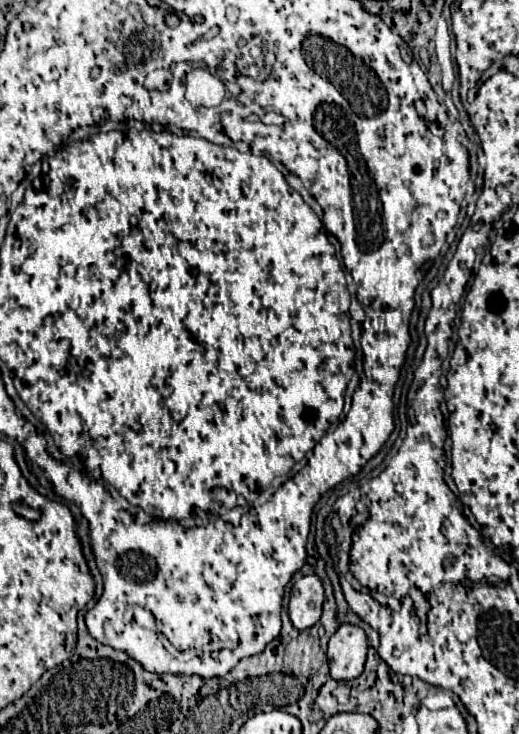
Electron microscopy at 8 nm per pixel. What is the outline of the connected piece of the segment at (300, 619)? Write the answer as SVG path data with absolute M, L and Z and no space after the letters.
M315 574L303 576L293 584L289 616L297 630L307 630L315 622L319 622L321 606L323 606L323 584L319 576Z

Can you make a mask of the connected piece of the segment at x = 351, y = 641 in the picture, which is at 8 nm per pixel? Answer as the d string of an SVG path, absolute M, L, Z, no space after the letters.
M341 624L337 632L329 638L327 658L329 674L339 682L355 680L365 668L367 656L367 636L363 628L353 624Z

